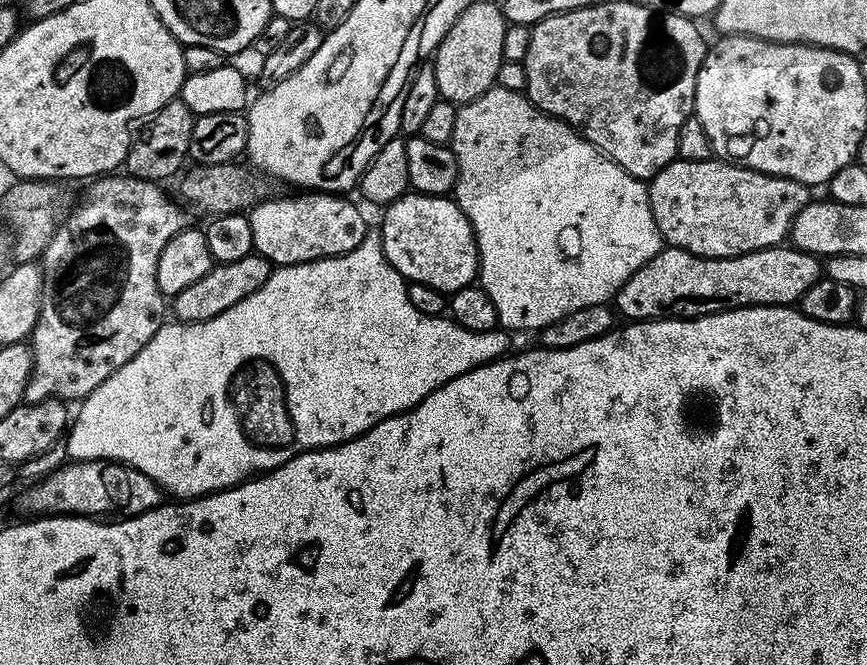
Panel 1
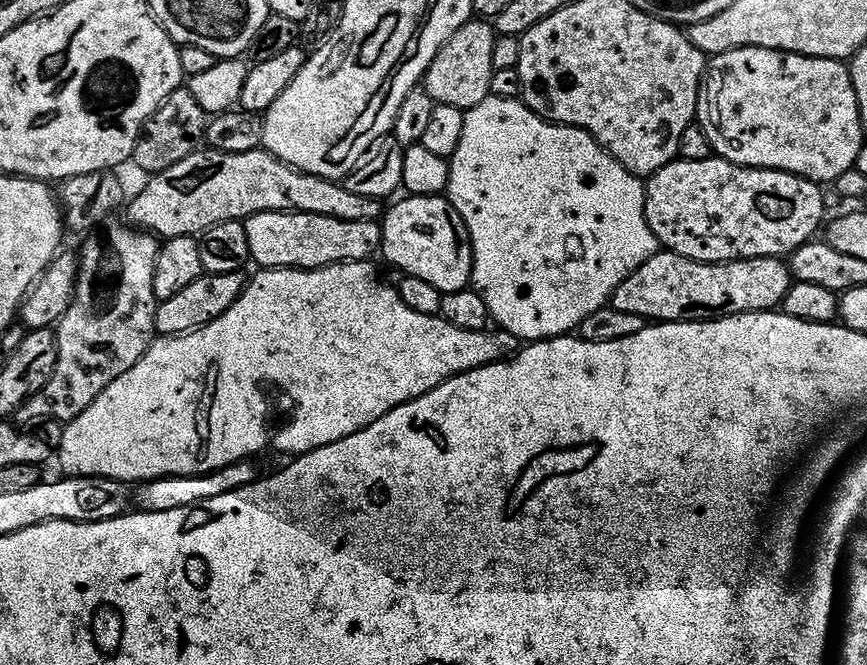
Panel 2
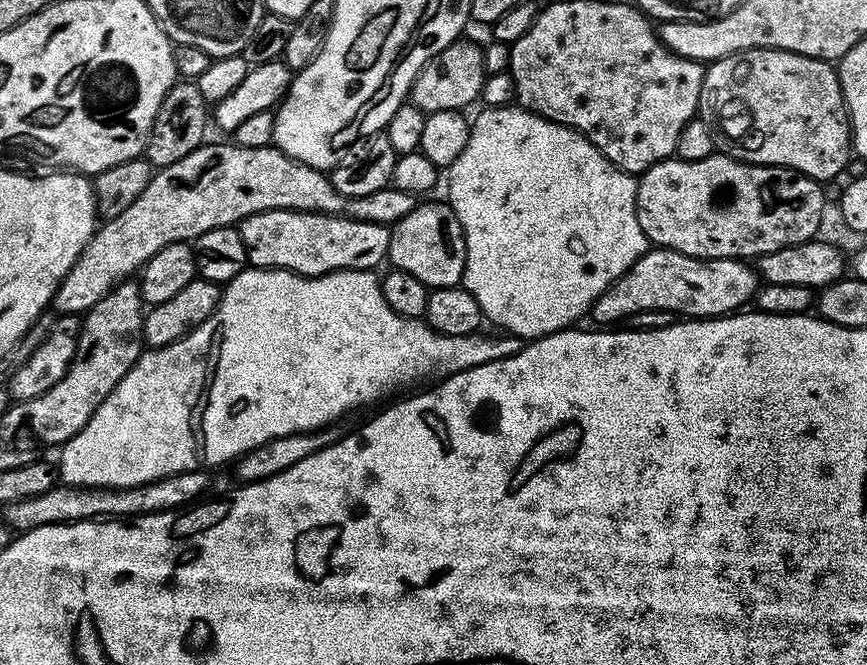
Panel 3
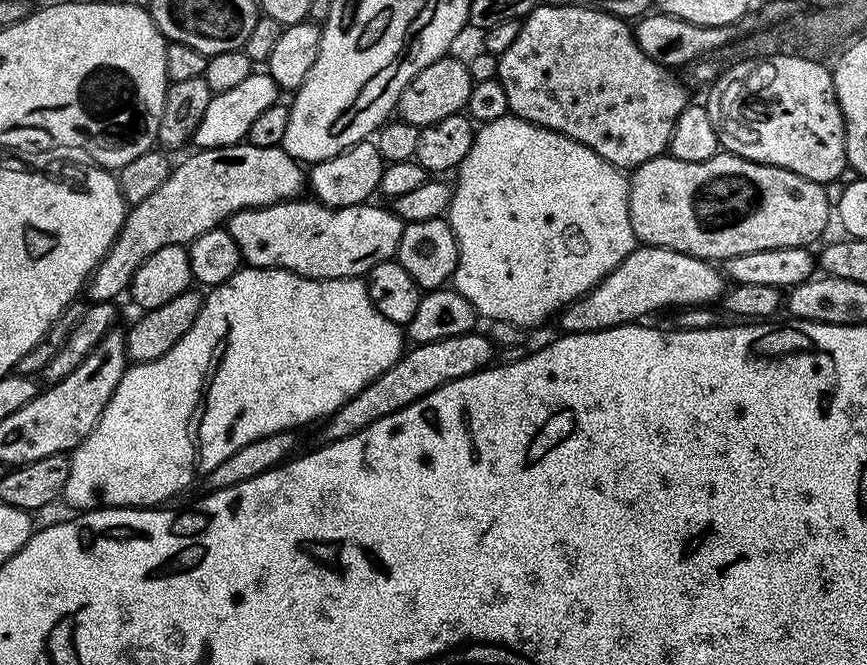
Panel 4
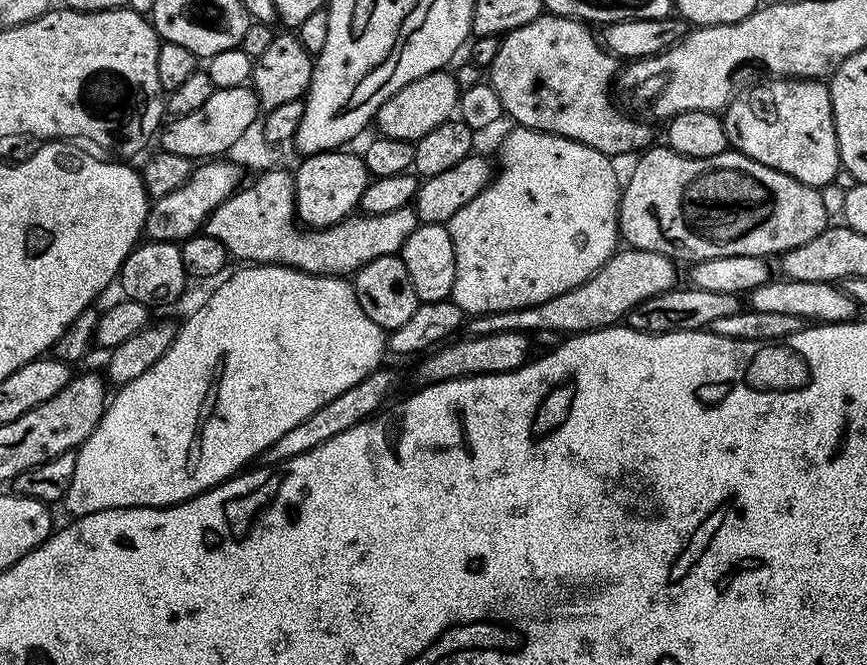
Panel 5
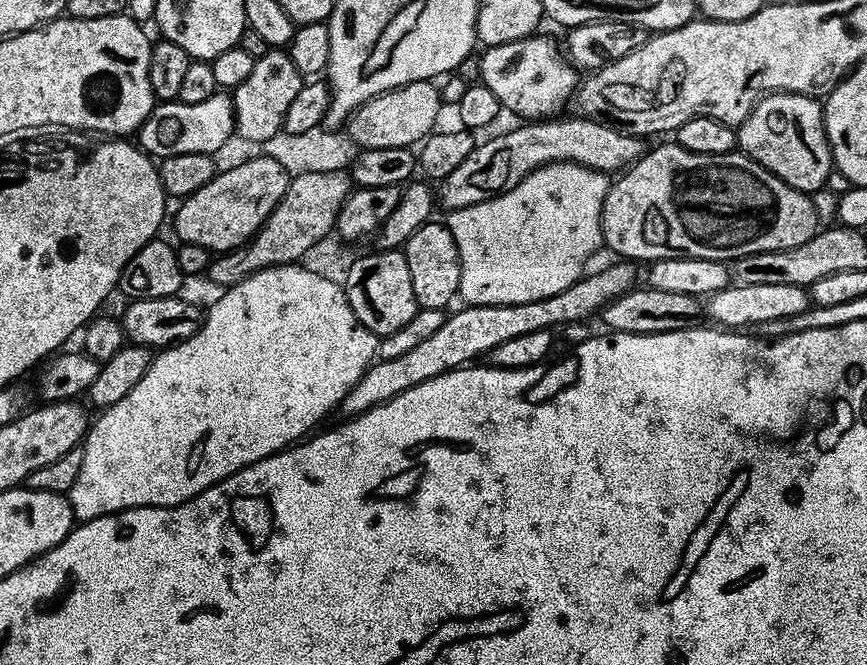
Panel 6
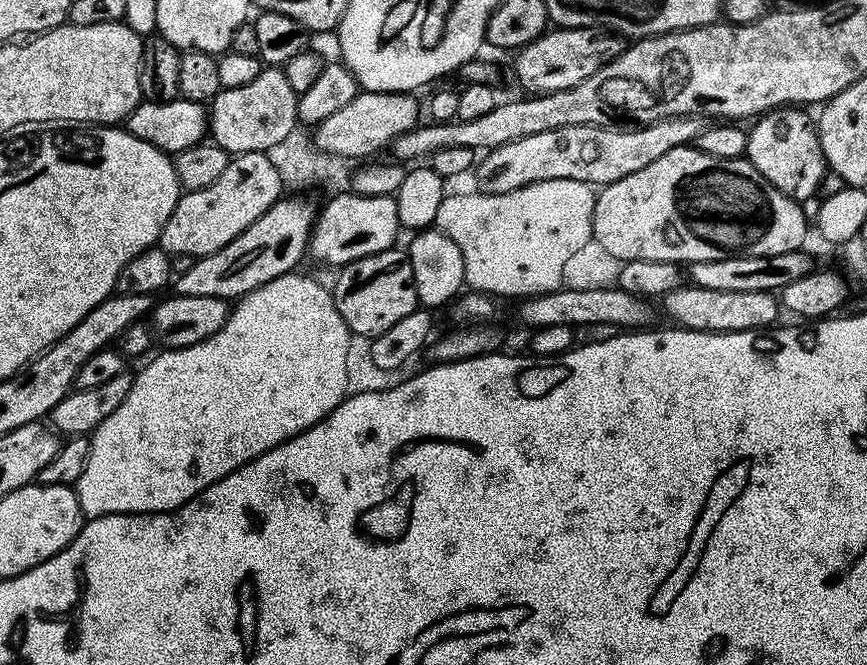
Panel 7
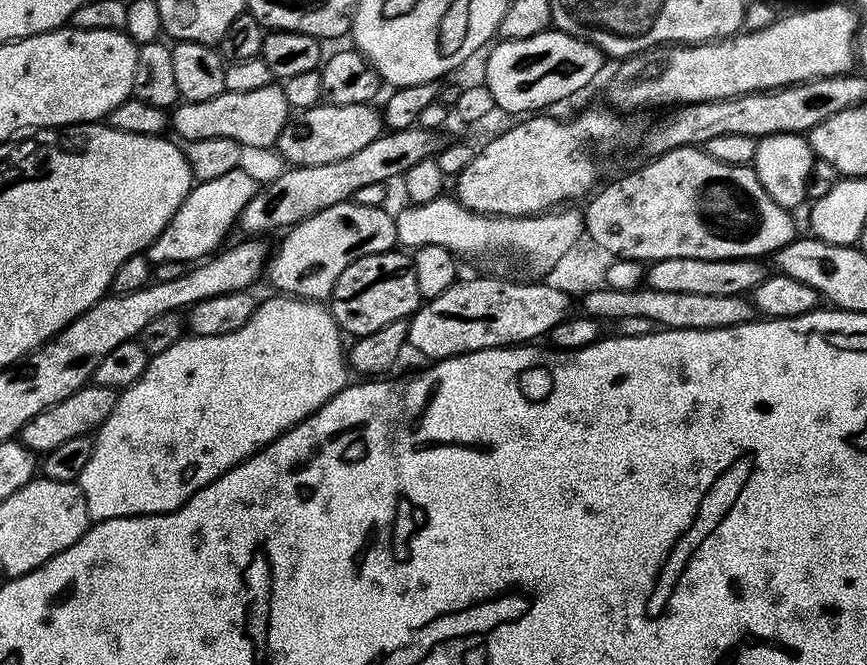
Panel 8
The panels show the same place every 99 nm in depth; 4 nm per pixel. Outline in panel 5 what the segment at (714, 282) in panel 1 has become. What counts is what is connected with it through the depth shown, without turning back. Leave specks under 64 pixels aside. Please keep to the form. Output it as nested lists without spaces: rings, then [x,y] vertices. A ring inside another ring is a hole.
[[[625,247],[613,252],[612,257],[597,270],[589,280],[582,282],[566,294],[558,294],[541,304],[519,308],[509,312],[489,312],[486,316],[474,316],[467,321],[466,328],[473,336],[514,330],[515,332],[564,332],[579,334],[591,332],[593,328],[611,328],[619,325],[632,308],[643,300],[654,298],[677,287],[677,261],[650,250]]]

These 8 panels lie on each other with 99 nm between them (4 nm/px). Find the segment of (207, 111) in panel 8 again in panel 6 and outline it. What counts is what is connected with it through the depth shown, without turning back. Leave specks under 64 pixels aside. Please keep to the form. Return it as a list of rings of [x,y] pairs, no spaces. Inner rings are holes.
[[[269,48],[262,58],[254,62],[254,70],[250,70],[250,78],[242,82],[231,93],[232,105],[236,111],[235,135],[250,139],[260,145],[281,133],[284,126],[284,115],[298,95],[298,90],[306,83],[306,77],[294,66],[290,54],[282,48]]]

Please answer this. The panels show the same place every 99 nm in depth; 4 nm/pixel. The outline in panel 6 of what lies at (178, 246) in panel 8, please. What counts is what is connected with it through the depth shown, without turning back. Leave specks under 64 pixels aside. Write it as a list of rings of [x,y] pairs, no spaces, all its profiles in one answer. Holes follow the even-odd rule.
[[[258,155],[252,160],[237,166],[226,173],[217,172],[216,177],[202,190],[194,190],[194,194],[183,197],[179,201],[180,209],[176,212],[176,236],[180,244],[193,244],[207,248],[213,254],[227,254],[233,248],[241,248],[263,226],[266,218],[278,206],[282,194],[286,194],[290,175],[272,156]]]

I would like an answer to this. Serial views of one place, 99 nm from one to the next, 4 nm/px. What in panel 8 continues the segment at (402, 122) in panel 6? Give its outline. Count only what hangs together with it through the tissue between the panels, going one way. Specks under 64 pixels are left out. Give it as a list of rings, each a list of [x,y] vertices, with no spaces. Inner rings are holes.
[[[321,102],[297,111],[277,138],[275,147],[281,159],[297,168],[322,166],[326,162],[338,162],[338,158],[350,158],[350,154],[370,146],[374,138],[382,135],[382,116],[374,109],[372,104],[334,106]]]

